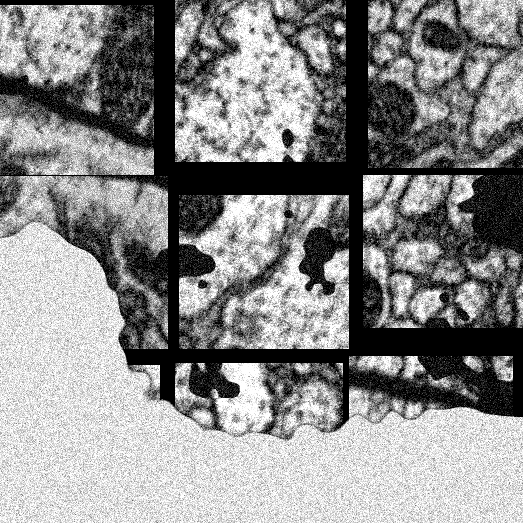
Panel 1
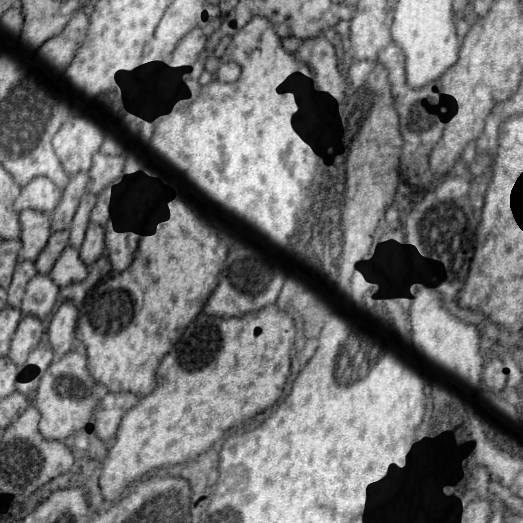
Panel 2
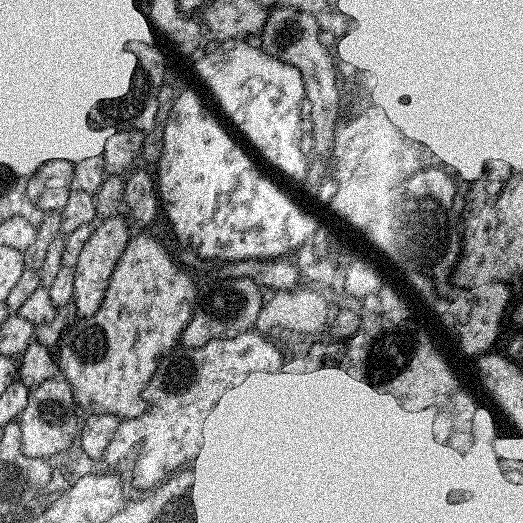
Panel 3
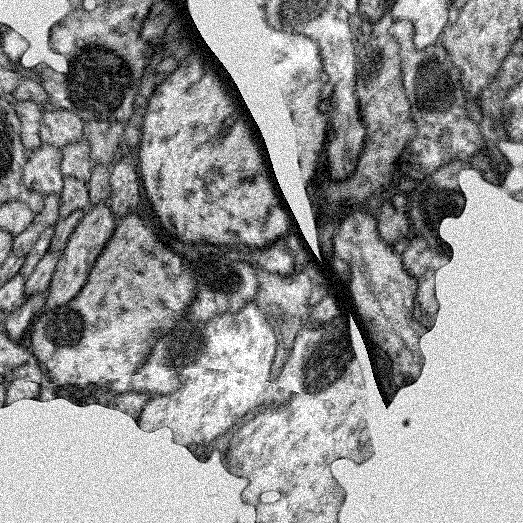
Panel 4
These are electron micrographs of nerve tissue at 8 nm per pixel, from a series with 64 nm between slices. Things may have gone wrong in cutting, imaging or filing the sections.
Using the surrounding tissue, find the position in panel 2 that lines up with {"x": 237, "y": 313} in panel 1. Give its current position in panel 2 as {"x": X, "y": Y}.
{"x": 230, "y": 463}

